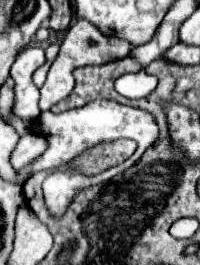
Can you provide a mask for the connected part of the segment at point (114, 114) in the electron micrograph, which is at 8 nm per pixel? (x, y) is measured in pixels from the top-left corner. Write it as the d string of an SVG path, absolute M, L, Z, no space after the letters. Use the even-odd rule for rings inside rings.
M96 99L92 103L86 103L84 107L70 109L70 111L58 113L58 115L52 111L42 111L40 119L36 119L30 129L32 129L32 133L38 133L46 139L48 149L38 159L34 159L28 167L22 167L18 171L18 175L16 175L18 185L24 185L24 181L38 171L54 171L62 165L68 165L72 159L76 159L80 153L84 153L92 145L98 145L102 141L122 139L122 137L134 139L138 143L138 151L132 155L134 161L128 163L128 167L132 167L158 137L158 125L148 111L126 107L126 105L120 105L116 101L108 101L108 99Z

